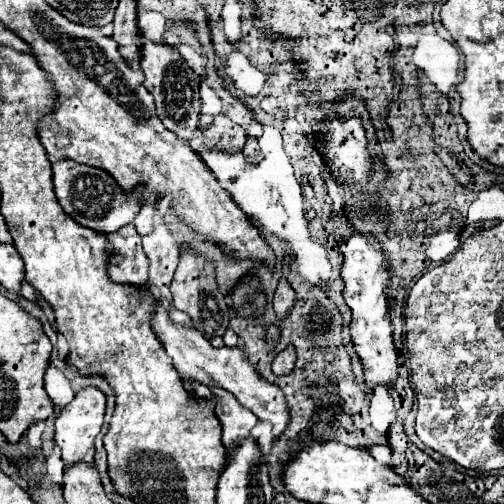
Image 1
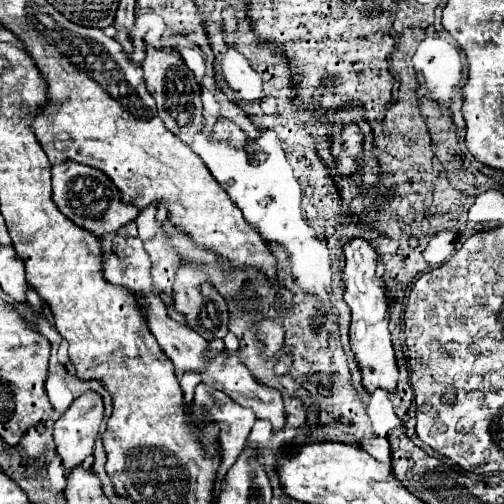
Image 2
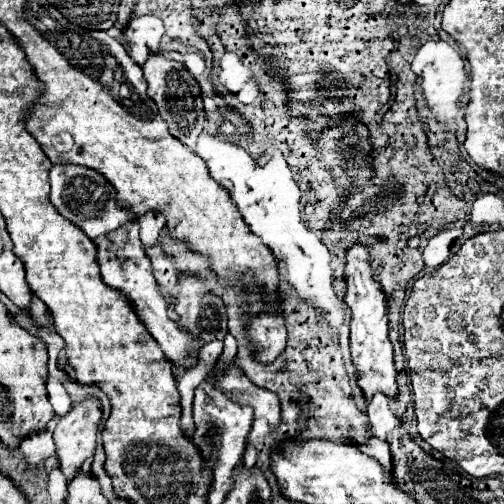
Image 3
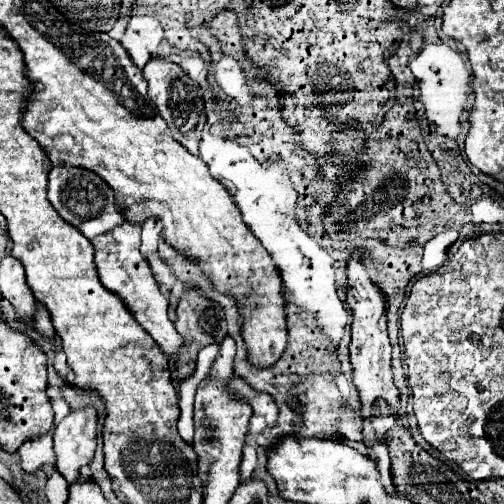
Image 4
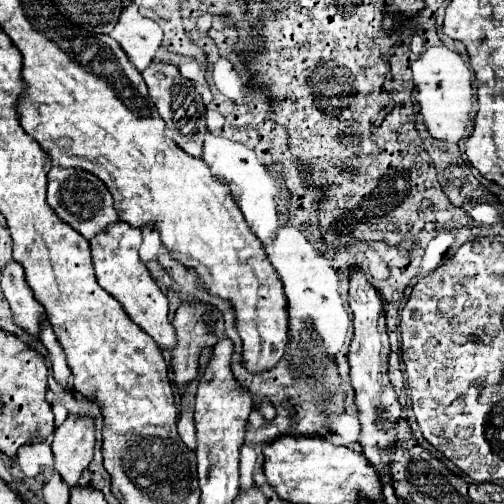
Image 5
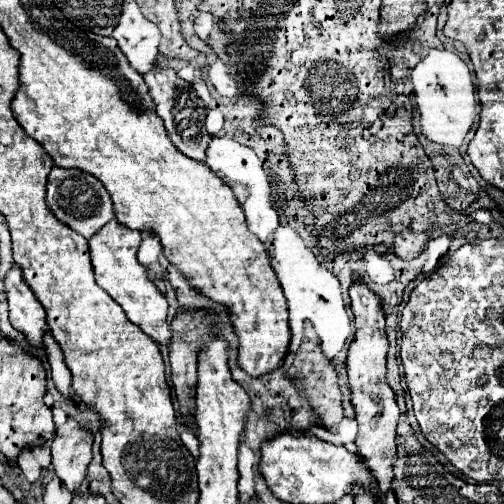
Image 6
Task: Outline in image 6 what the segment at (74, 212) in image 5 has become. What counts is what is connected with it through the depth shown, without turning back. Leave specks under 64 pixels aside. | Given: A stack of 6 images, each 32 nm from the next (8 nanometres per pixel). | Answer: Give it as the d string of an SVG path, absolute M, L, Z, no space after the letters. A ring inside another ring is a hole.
M52 168L50 176L48 176L48 184L46 184L46 202L48 202L48 208L52 210L52 214L62 224L70 226L84 238L90 238L108 220L114 218L112 200L108 196L108 192L104 190L104 186L100 184L100 180L96 180L92 174L86 174L86 172L74 170L74 168L70 168L70 170L68 168Z

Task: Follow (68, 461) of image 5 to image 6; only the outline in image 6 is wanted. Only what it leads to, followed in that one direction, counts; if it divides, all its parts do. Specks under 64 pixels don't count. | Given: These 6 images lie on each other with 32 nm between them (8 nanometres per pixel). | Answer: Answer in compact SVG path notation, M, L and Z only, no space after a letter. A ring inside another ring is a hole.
M68 418L68 422L56 430L50 454L60 482L70 492L80 492L80 484L92 460L92 434Z

